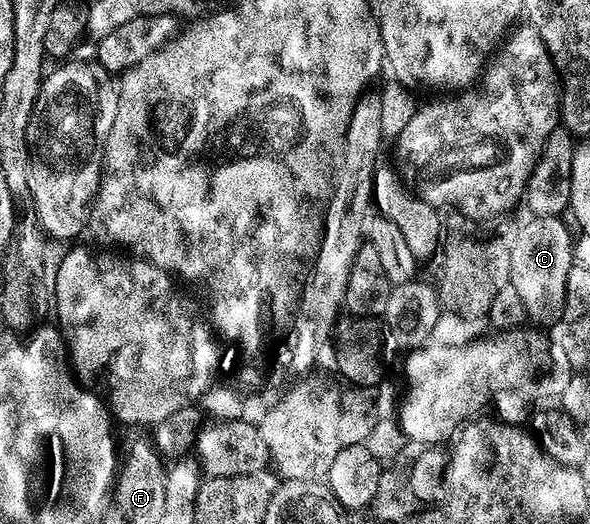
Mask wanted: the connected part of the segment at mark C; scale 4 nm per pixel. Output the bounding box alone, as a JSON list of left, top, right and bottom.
[509,216,573,325]

